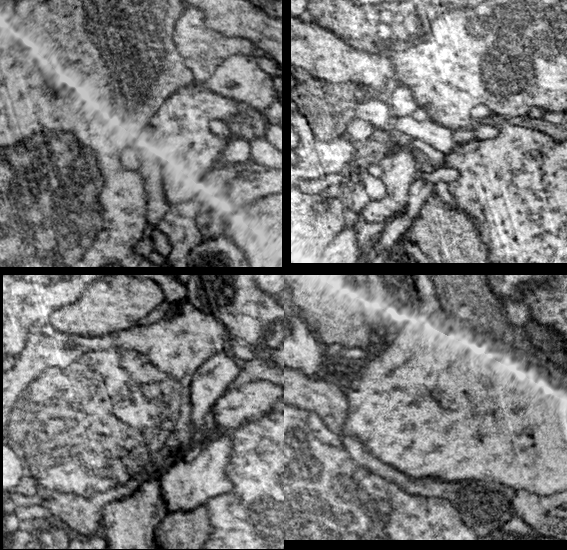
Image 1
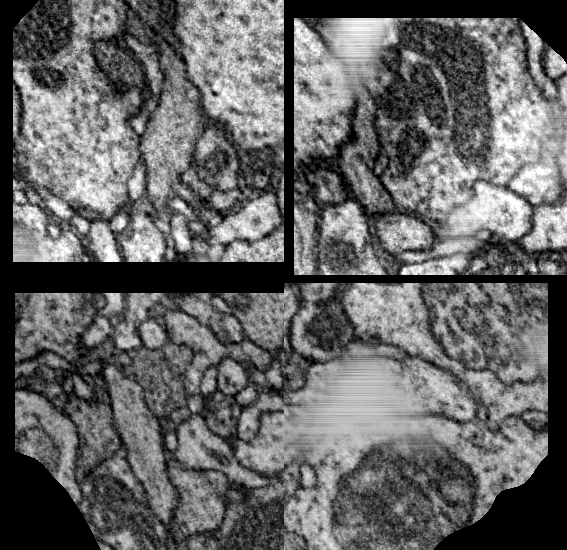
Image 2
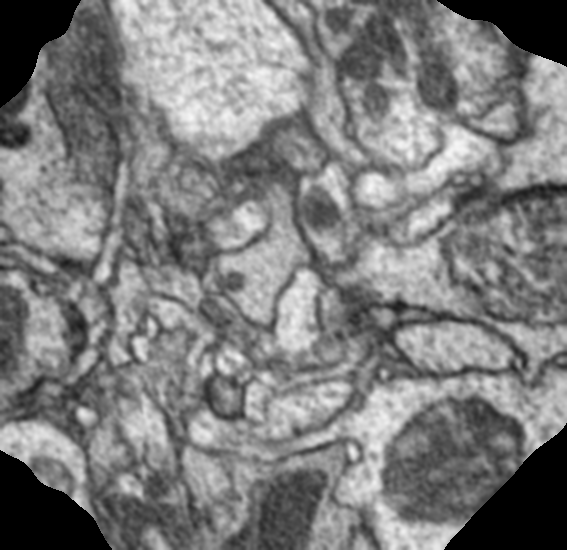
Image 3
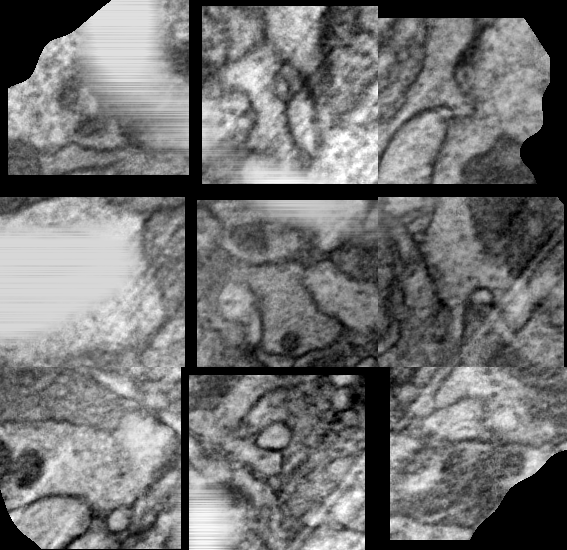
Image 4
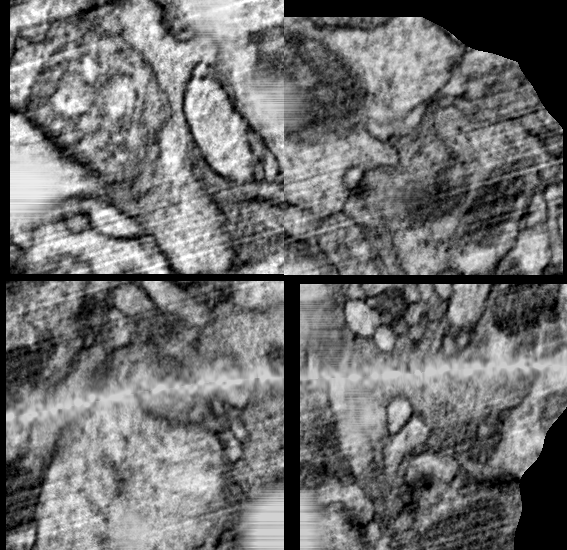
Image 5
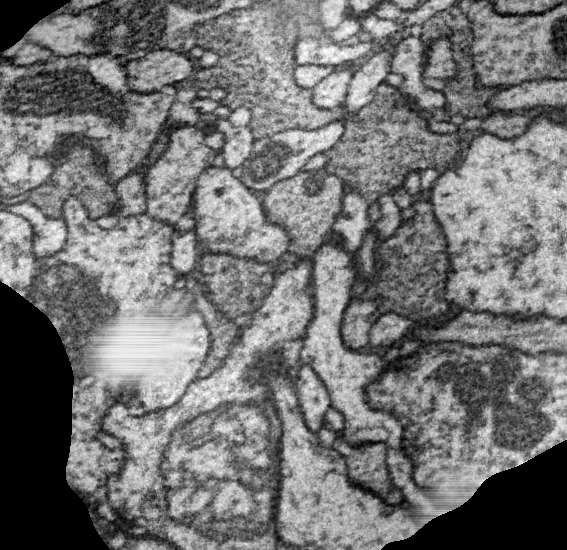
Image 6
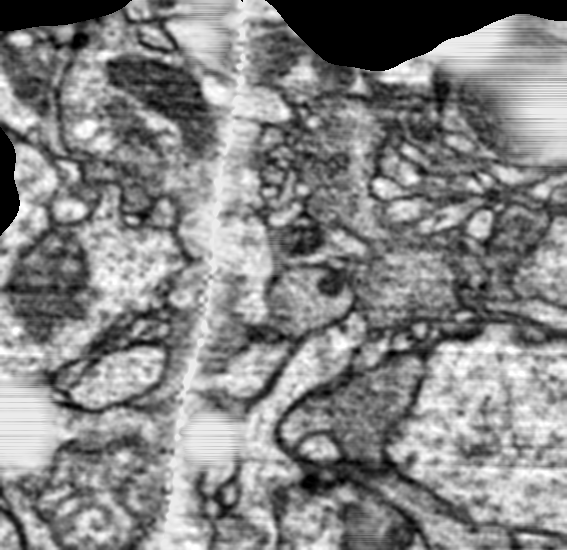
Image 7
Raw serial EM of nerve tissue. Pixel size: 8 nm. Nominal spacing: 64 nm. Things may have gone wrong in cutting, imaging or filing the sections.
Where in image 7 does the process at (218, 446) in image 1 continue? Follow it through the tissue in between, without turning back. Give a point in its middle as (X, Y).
(265, 470)

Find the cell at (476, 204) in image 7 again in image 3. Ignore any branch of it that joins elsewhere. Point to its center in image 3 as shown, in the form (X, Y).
(221, 314)

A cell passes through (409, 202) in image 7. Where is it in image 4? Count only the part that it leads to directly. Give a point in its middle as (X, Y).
(268, 408)

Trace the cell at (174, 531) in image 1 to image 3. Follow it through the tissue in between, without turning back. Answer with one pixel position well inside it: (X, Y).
(503, 122)

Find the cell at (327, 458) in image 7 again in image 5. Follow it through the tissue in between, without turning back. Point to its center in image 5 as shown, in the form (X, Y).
(119, 330)

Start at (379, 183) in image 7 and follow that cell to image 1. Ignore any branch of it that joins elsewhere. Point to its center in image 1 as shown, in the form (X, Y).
(361, 130)

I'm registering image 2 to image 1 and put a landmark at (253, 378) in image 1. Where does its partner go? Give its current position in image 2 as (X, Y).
(392, 249)

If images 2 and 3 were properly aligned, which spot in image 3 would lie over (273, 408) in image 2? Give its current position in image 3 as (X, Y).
(275, 381)

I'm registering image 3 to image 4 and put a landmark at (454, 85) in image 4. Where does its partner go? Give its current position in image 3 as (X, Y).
(547, 360)

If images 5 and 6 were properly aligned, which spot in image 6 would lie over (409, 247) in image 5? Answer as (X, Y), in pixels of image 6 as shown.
(135, 135)

